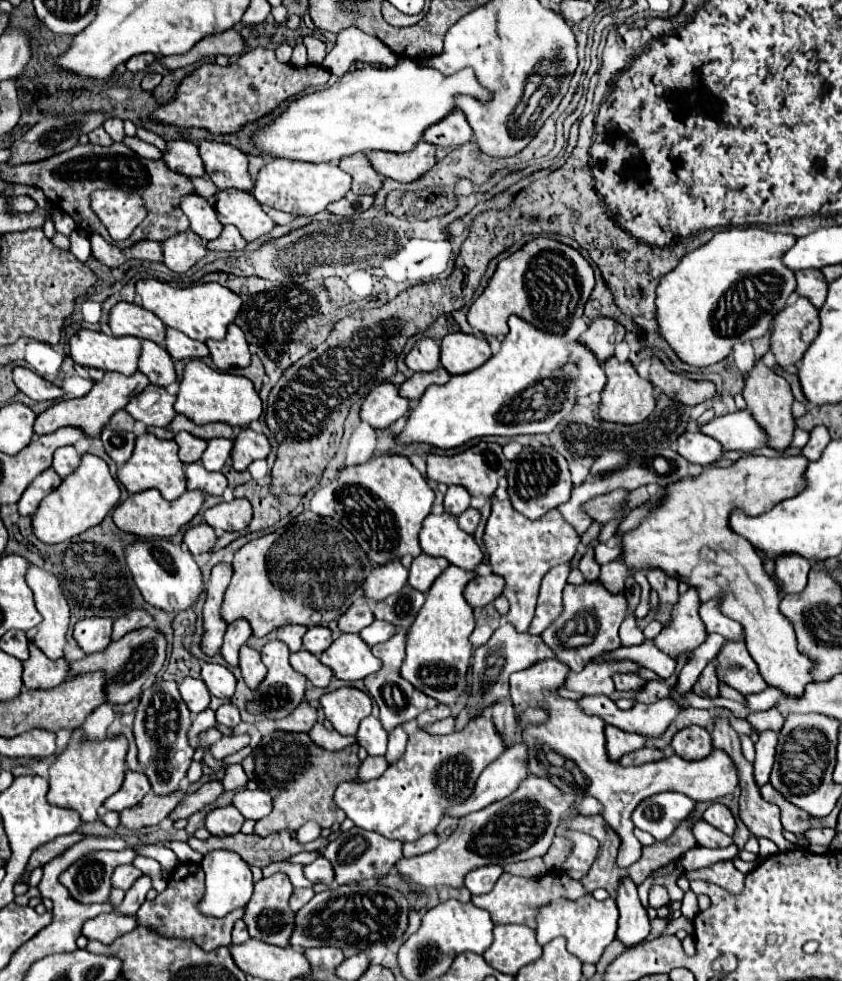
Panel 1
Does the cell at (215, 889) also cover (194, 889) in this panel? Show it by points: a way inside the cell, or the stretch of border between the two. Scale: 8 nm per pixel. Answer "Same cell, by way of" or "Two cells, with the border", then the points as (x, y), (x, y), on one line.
Two cells, with the border (201, 864), (202, 870), (206, 874), (206, 891), (202, 899), (197, 903), (197, 909), (200, 912), (214, 918), (223, 918), (238, 908), (246, 907)

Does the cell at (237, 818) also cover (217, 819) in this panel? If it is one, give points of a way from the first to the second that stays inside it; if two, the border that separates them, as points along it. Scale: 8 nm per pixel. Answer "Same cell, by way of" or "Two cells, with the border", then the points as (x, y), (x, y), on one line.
Same cell, by way of (225, 812)

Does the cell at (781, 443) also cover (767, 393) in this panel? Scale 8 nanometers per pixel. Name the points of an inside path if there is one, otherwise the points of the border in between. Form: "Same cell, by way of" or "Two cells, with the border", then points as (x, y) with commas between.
Same cell, by way of (775, 418)

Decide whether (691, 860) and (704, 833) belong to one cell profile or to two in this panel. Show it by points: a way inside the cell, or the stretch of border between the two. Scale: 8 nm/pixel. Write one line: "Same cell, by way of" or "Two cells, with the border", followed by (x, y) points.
Two cells, with the border (697, 845), (703, 846), (704, 848), (720, 849), (727, 848), (728, 846), (731, 846), (733, 843)

